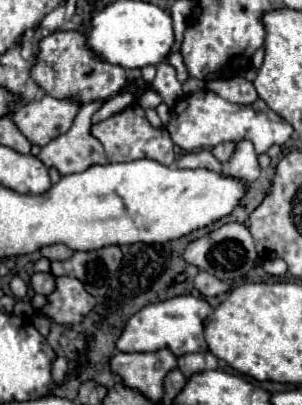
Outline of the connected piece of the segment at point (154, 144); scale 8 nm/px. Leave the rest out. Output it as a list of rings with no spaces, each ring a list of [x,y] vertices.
[[[130,105],[124,111],[112,115],[110,119],[98,125],[92,125],[92,135],[104,145],[110,163],[124,163],[124,161],[134,161],[134,159],[154,159],[162,165],[174,163],[174,143],[168,131],[154,129],[146,119],[144,109],[138,105]]]

